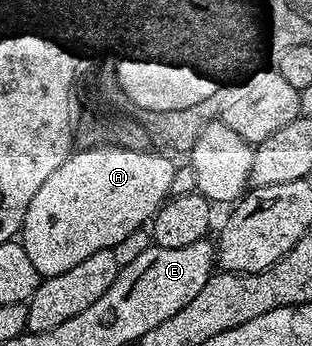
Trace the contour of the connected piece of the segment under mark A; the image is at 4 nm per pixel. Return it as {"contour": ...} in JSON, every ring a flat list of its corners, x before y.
{"contour":[[99,146,96,149,72,152,41,188,33,195,33,203,25,211,25,219,21,230,21,243,25,247,25,255,37,267,40,278,61,275,61,271,69,271,69,267,77,267,81,259,89,259,93,251,114,249,125,235,133,235,133,231,144,228,158,213,164,201,172,196,170,187,173,182,176,162,170,156,159,151,123,150,117,146]]}

